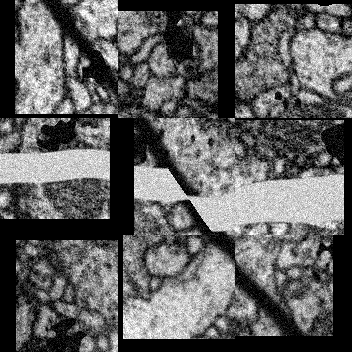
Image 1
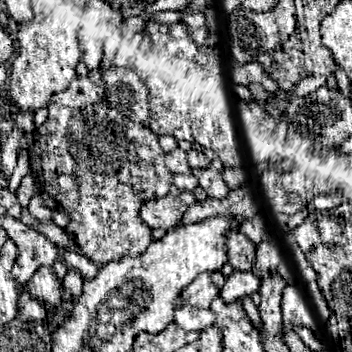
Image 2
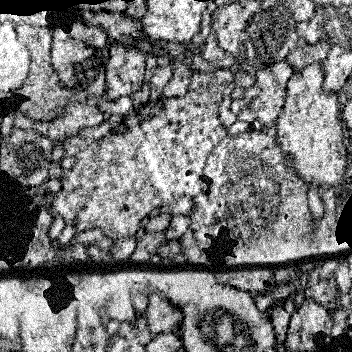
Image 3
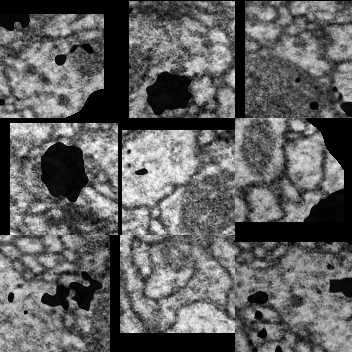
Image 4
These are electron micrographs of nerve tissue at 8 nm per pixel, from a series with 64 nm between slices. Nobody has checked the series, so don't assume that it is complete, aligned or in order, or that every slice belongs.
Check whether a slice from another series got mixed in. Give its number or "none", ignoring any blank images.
none

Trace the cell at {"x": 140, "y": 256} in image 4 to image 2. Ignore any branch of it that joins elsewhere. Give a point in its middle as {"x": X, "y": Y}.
{"x": 260, "y": 1}

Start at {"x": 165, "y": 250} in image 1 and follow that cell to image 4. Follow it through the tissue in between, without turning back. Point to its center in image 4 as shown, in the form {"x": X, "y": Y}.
{"x": 204, "y": 91}

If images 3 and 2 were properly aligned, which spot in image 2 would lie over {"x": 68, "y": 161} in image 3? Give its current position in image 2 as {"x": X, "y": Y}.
{"x": 269, "y": 124}

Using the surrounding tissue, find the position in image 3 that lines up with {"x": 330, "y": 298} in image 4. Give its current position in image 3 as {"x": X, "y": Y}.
{"x": 157, "y": 156}

